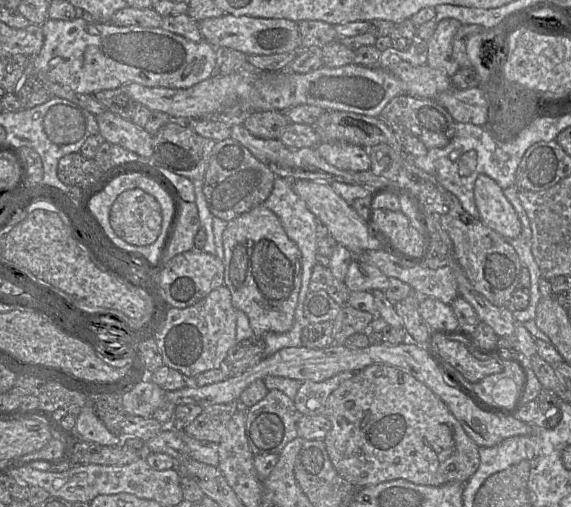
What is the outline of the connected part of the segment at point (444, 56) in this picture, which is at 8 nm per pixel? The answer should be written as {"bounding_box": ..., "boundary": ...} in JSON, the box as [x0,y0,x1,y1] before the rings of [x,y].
{"bounding_box":[427,18,462,77],"boundary":[[[445,18],[437,23],[432,37],[427,41],[427,65],[449,77],[460,68],[453,58],[453,38],[462,23],[454,18]]]}

